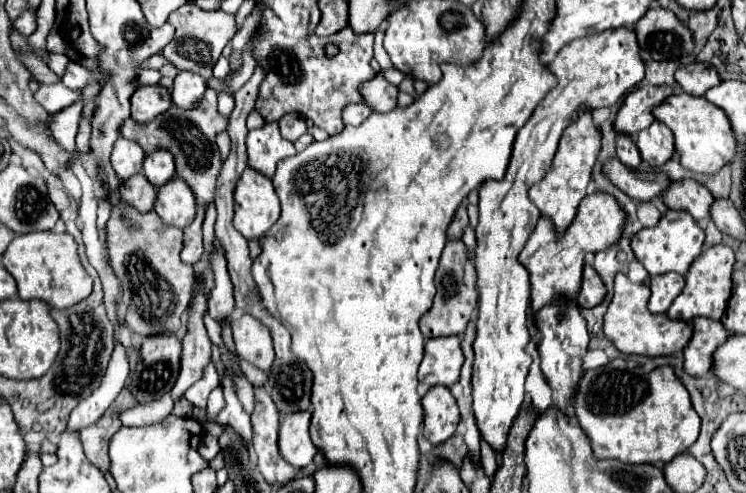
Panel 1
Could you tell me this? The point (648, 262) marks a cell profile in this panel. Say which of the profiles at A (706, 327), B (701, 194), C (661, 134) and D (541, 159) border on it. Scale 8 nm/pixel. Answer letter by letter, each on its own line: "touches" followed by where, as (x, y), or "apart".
A: apart
B: touches (686, 212)
C: apart
D: apart

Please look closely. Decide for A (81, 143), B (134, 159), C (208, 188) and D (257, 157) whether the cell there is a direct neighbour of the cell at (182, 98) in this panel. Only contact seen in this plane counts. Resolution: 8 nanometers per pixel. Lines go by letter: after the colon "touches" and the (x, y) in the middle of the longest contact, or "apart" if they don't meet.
A: apart
B: apart
C: touches (192, 105)
D: apart

